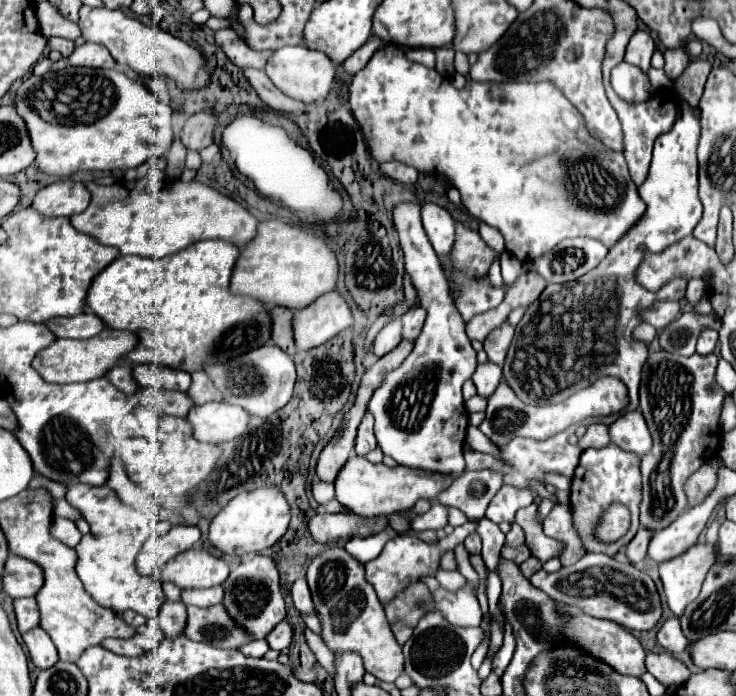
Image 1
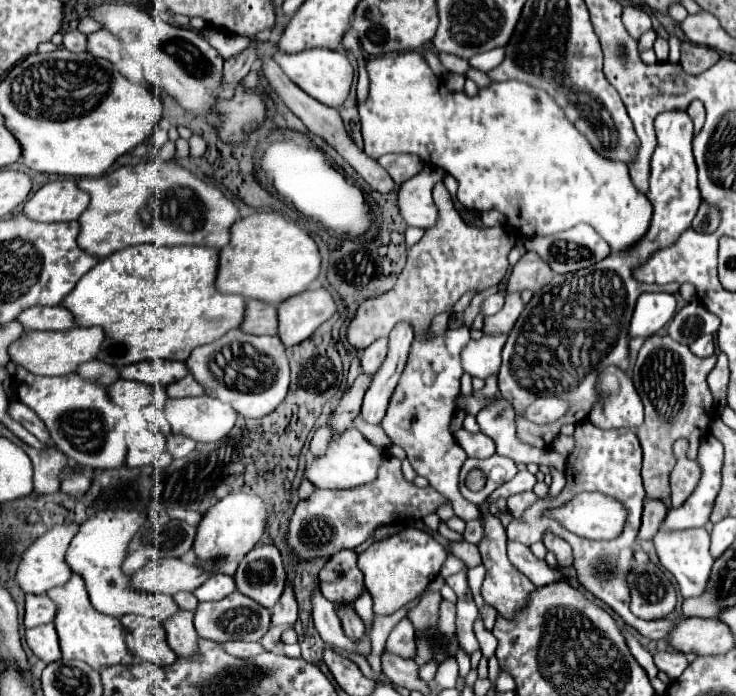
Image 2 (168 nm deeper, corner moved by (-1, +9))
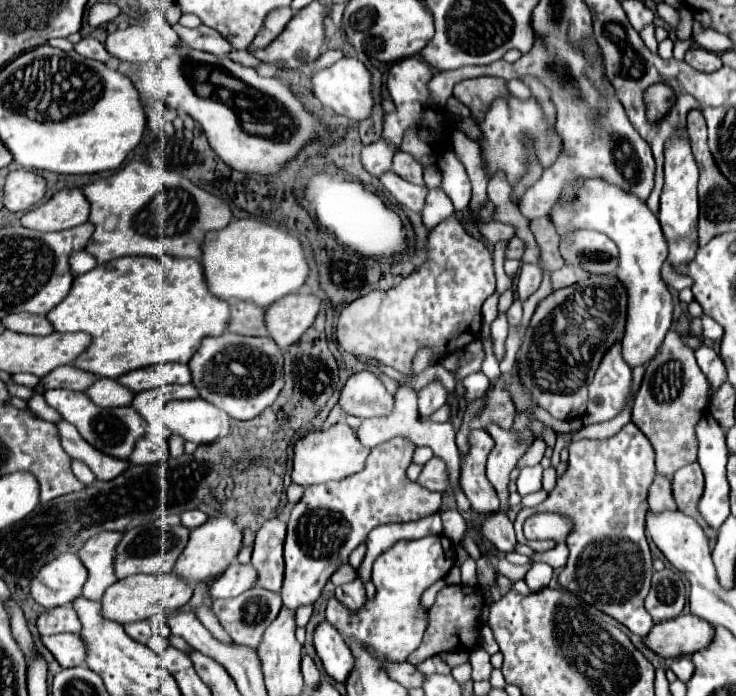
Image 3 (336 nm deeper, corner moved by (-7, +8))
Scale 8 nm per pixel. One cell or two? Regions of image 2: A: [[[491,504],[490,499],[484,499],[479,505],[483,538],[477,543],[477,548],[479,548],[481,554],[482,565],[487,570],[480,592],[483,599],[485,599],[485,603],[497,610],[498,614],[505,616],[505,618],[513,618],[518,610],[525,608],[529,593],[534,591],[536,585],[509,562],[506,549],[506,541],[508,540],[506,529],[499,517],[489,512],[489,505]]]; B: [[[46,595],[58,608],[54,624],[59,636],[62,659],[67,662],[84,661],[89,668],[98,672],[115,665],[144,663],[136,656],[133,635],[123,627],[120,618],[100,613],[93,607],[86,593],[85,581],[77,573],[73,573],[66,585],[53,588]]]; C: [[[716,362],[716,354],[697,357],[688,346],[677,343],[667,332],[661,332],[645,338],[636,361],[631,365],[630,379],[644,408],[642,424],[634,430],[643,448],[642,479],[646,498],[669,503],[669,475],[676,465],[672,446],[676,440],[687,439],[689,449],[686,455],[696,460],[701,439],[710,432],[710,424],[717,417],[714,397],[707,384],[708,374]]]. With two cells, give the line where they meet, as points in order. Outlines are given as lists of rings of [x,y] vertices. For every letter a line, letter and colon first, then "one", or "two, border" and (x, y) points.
A: one
B: one
C: one

